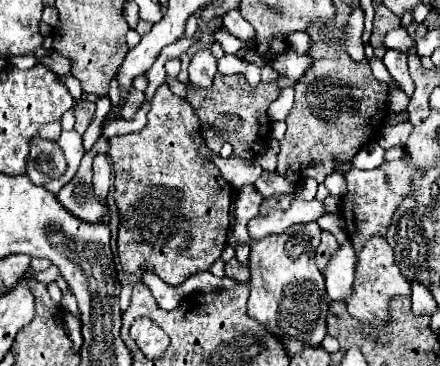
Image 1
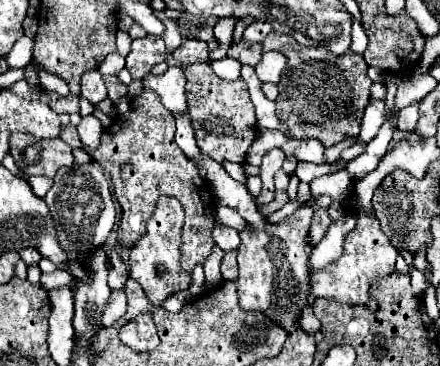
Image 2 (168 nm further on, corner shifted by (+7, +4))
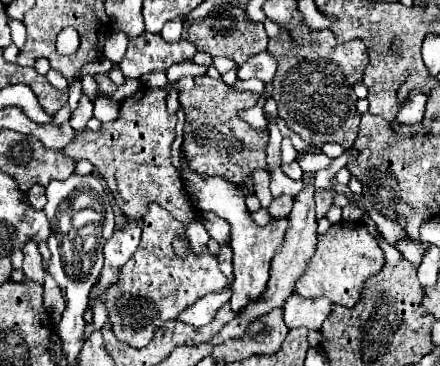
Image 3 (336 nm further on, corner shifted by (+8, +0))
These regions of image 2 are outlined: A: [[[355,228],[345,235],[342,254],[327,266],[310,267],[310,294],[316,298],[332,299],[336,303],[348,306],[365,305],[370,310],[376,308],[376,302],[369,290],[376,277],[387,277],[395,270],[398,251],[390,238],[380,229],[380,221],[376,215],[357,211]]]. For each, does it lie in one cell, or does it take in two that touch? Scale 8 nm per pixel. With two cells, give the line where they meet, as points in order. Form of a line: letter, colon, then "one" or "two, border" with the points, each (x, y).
A: one

